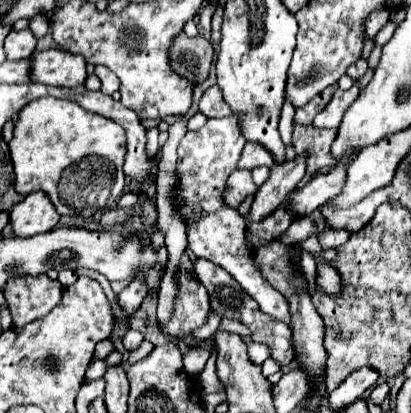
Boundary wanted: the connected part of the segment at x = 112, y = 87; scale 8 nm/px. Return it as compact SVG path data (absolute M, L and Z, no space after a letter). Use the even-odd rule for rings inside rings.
M95 67L95 75L97 75L99 81L101 81L101 93L111 95L111 93L115 93L115 91L119 89L119 79L117 79L117 75L115 75L113 71L109 71L107 67Z

